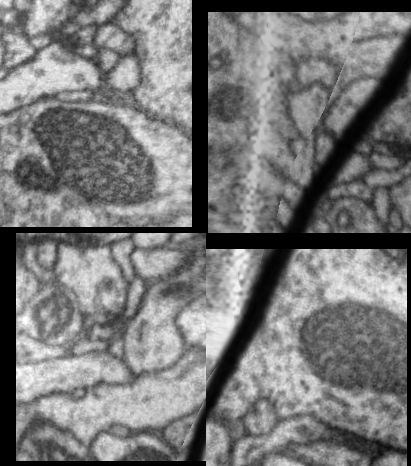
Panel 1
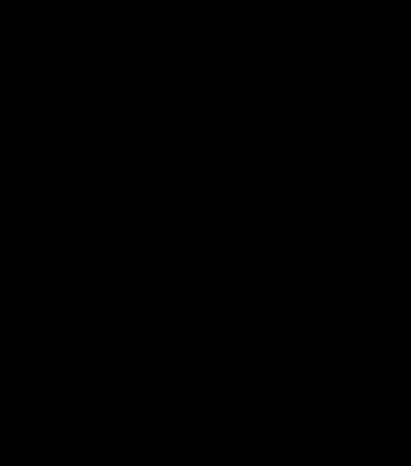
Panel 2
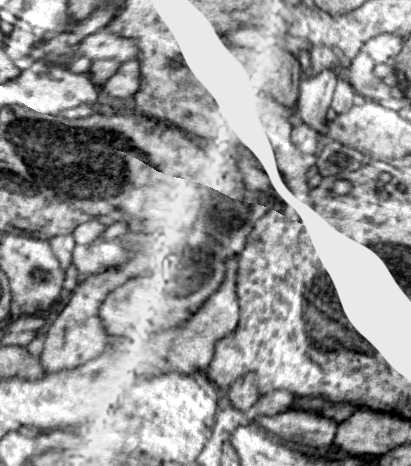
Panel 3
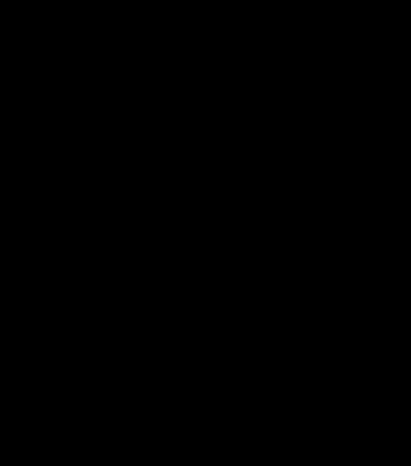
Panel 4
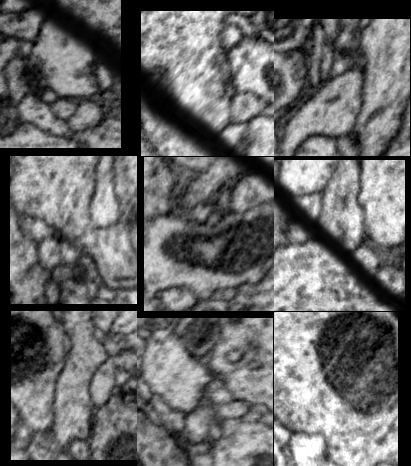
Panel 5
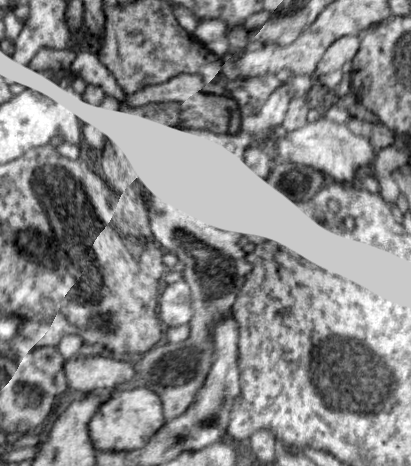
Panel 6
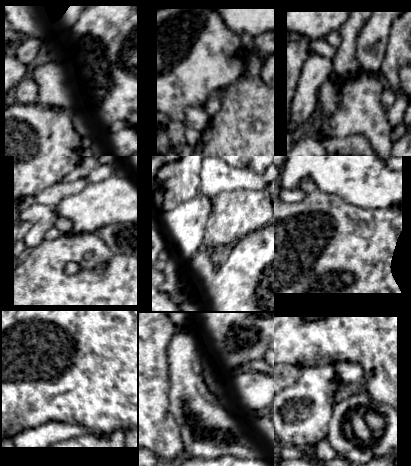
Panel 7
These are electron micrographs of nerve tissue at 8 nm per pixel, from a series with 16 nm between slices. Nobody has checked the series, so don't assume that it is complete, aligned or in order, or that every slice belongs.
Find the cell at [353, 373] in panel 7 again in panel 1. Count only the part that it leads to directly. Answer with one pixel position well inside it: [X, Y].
[46, 250]

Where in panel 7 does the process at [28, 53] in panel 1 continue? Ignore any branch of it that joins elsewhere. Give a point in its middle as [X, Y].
[405, 149]

